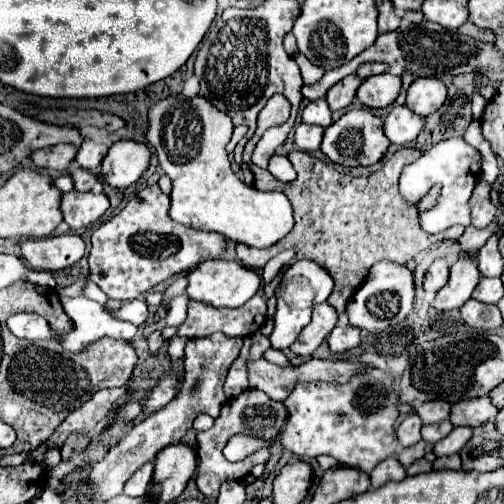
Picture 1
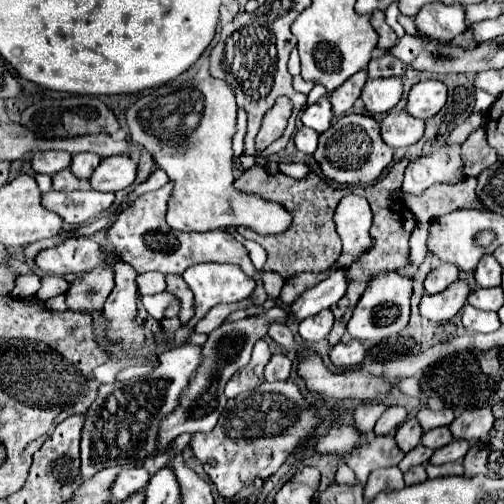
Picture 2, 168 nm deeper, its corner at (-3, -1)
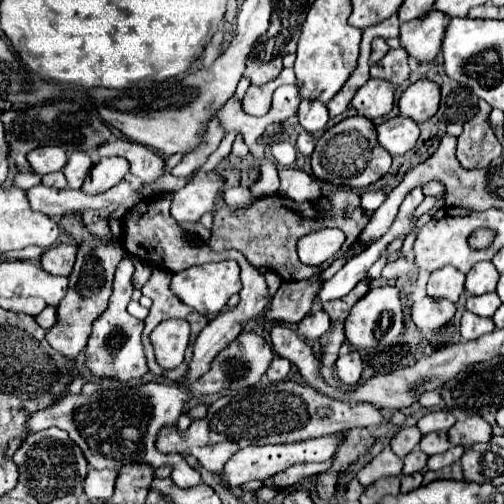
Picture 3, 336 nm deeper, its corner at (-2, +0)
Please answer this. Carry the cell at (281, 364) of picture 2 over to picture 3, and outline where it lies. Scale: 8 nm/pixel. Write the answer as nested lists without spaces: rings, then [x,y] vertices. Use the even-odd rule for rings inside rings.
[[[275,356],[273,362],[271,362],[271,368],[267,370],[267,376],[271,382],[279,382],[279,380],[285,380],[287,374],[291,370],[291,362],[287,358],[281,358],[281,356]]]

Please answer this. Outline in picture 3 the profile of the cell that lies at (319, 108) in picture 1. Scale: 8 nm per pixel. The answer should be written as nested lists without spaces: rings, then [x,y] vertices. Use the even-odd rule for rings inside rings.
[[[303,100],[299,104],[299,122],[301,126],[313,134],[313,132],[319,132],[325,128],[327,120],[329,120],[329,114],[327,114],[327,106],[325,104],[315,104],[313,100]]]

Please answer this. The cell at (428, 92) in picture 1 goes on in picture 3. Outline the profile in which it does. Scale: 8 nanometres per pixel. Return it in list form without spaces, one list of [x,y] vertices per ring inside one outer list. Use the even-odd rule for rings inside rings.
[[[417,80],[411,84],[399,98],[399,112],[405,118],[411,118],[413,122],[425,122],[431,116],[435,116],[439,108],[439,84],[431,80]]]

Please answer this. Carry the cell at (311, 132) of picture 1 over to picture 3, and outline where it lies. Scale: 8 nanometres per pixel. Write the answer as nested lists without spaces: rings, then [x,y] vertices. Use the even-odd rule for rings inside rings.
[[[301,132],[299,140],[297,140],[297,150],[299,150],[303,156],[311,156],[311,152],[313,152],[313,146],[315,146],[315,142],[313,142],[313,136],[311,136],[309,132]]]

